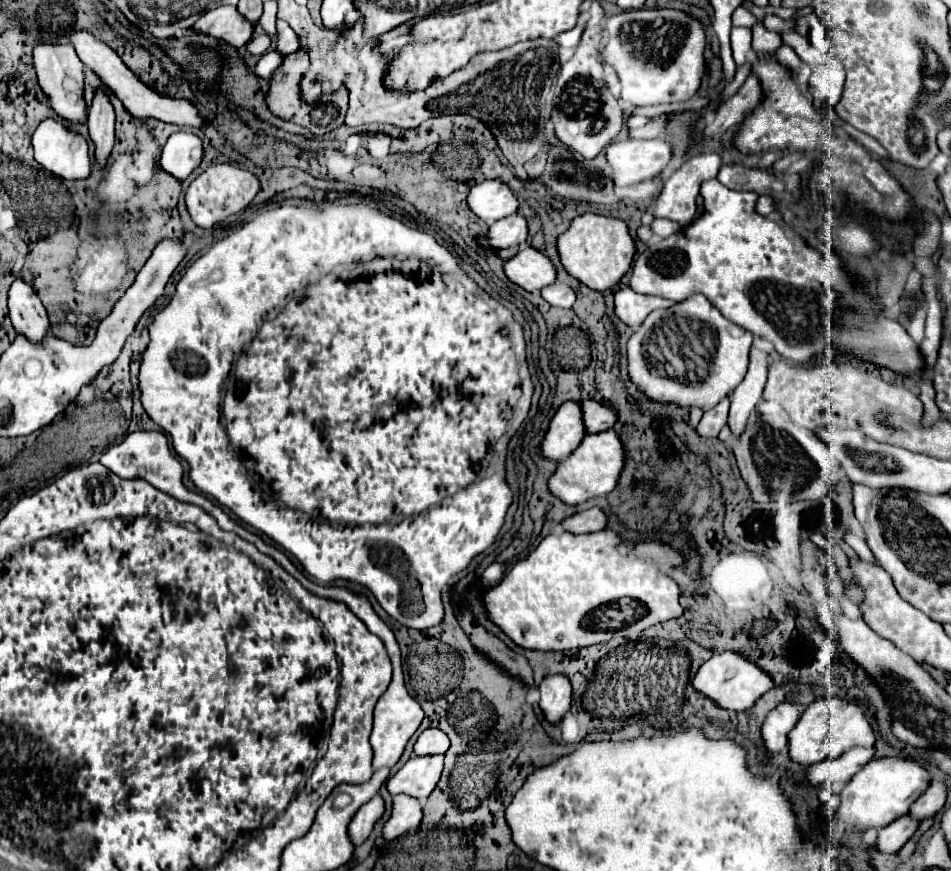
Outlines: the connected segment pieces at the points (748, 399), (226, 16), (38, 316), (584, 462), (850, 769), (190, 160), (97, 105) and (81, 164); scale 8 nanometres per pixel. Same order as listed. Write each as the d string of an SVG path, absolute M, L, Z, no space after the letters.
M752 346L748 374L742 380L742 384L732 392L732 406L728 416L732 438L738 438L744 432L748 414L754 410L766 386L766 374L768 374L768 352Z
M218 6L214 10L208 10L200 16L194 28L198 28L198 32L206 32L206 36L218 38L236 48L244 46L252 34L252 24L244 22L244 18L232 6Z
M16 280L10 288L8 310L14 330L22 336L28 336L26 340L42 344L42 340L50 334L50 320L46 308L42 306L36 292L22 280Z
M606 430L600 434L586 434L578 448L556 468L548 480L548 490L552 496L560 498L564 504L582 504L596 496L606 496L614 490L620 470L624 466L624 450L616 432Z
M852 748L844 756L812 764L806 770L810 786L822 786L826 782L848 782L866 762L874 756L874 748Z
M176 132L168 138L162 148L160 166L164 172L184 182L192 170L200 166L202 160L202 140L188 132Z
M96 92L88 112L88 130L94 144L94 158L98 168L106 168L106 158L114 148L114 108L108 94Z
M44 120L32 134L34 160L64 180L86 180L90 176L88 144L82 136L66 130L62 122Z

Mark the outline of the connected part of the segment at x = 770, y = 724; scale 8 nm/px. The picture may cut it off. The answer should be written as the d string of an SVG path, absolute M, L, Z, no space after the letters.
M788 702L776 706L766 716L762 724L762 738L764 738L764 748L768 758L778 756L786 748L786 734L796 726L798 718L800 718L798 706Z

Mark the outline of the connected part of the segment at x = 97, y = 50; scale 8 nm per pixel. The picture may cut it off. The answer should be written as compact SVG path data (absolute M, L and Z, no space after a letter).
M74 32L72 34L72 46L76 48L78 58L102 80L102 84L106 88L110 88L110 92L124 104L124 108L128 110L130 116L146 120L146 118L156 118L162 122L170 122L170 124L188 124L188 126L196 126L202 128L204 120L198 116L198 110L188 102L188 100L176 100L176 98L166 98L156 94L154 90L150 90L148 86L144 86L126 66L124 62L118 58L118 54L108 48L104 42L98 42L90 32Z

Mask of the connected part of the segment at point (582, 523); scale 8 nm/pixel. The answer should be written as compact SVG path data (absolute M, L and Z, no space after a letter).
M590 508L562 520L562 528L572 534L598 532L598 530L604 530L604 526L606 526L606 514L600 508Z

